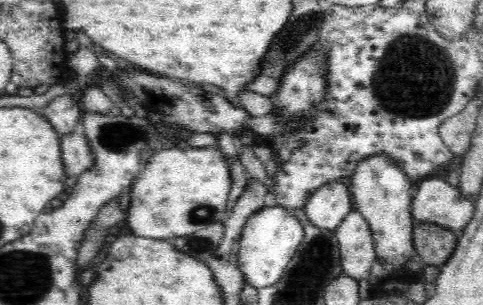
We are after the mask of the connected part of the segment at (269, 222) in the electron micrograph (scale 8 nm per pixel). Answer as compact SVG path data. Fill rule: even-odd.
M266 207L249 217L240 238L238 268L248 284L256 289L274 285L296 256L304 239L304 226L290 210L282 207Z

